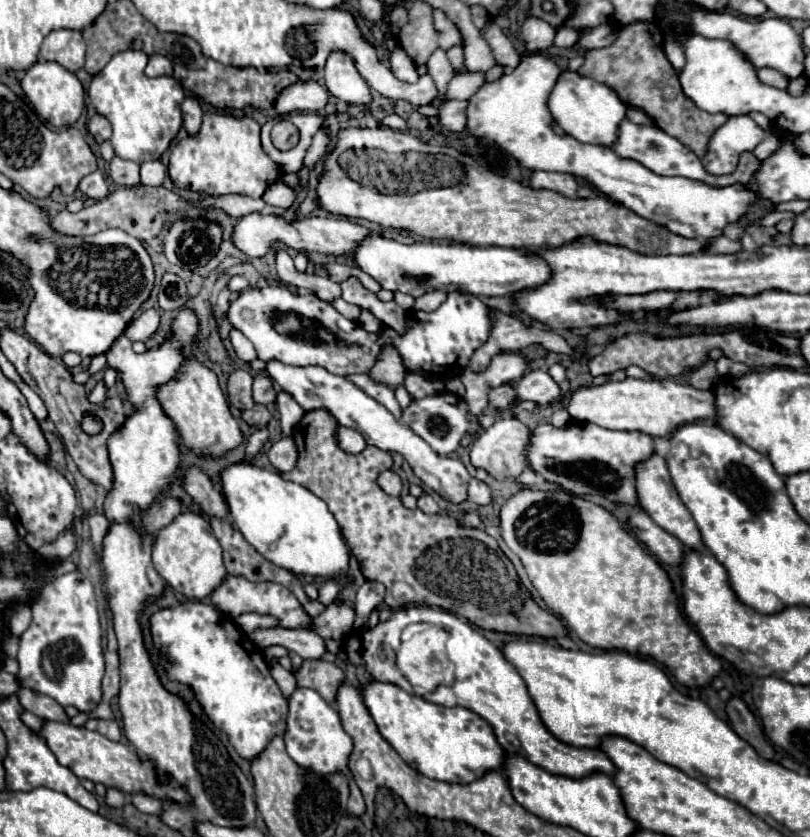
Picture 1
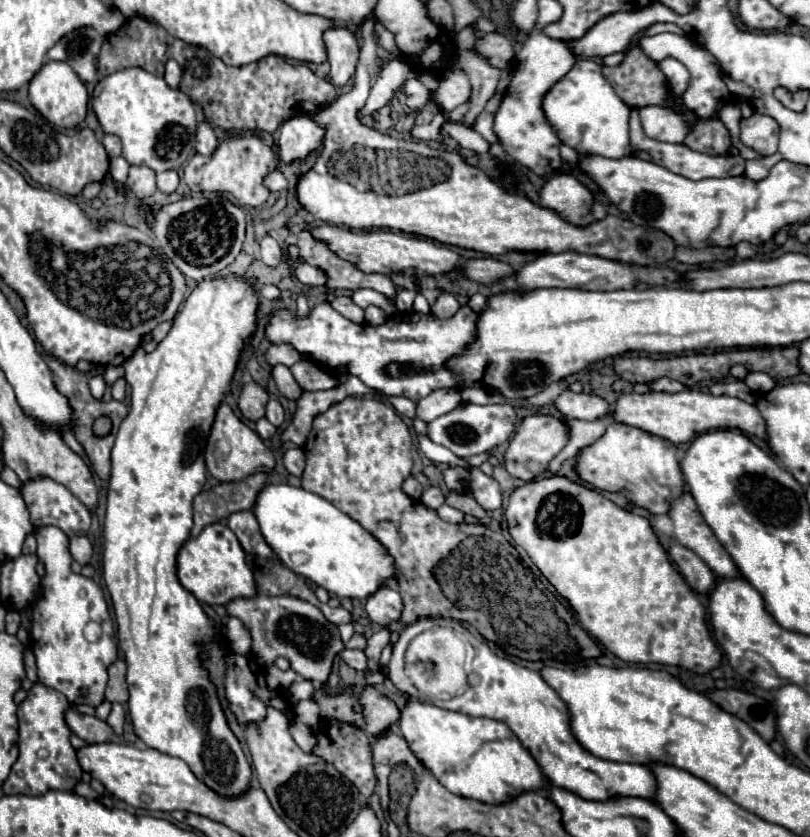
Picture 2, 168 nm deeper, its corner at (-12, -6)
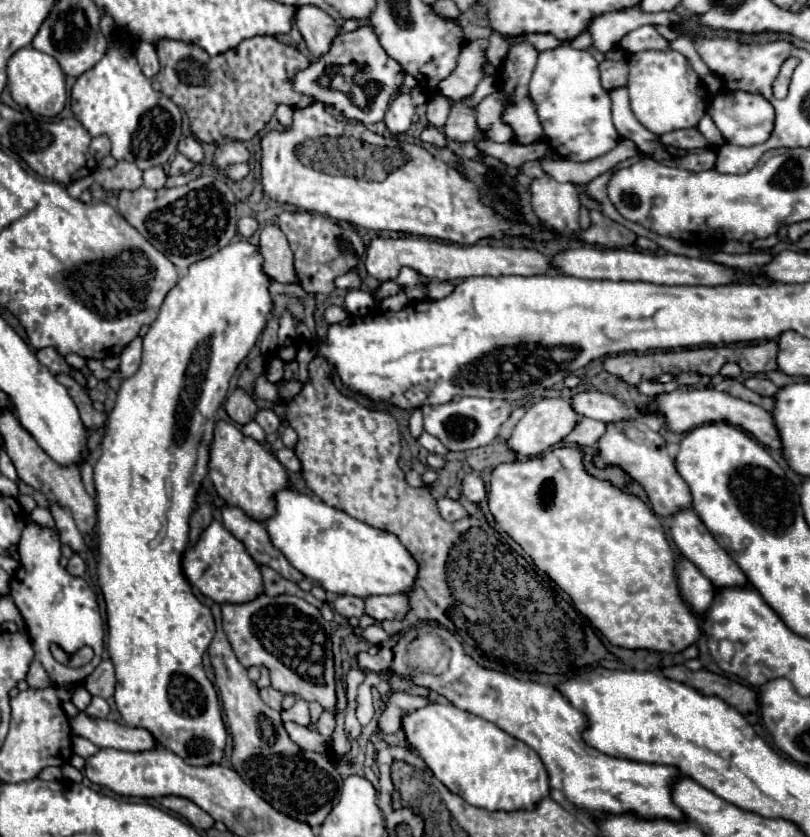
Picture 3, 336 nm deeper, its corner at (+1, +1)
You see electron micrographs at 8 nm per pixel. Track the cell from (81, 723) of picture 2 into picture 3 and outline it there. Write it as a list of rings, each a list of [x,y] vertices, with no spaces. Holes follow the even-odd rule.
[[[78,713],[76,717],[70,719],[70,723],[76,735],[90,739],[94,745],[102,749],[110,747],[120,751],[142,753],[158,747],[154,735],[142,727],[128,727],[108,719],[94,719],[94,717],[88,717],[86,713]]]

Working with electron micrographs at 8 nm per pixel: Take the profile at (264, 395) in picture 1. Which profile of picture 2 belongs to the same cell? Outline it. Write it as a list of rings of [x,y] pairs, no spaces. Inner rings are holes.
[[[273,398],[267,402],[267,420],[271,424],[275,424],[275,426],[281,426],[283,420],[285,420],[285,412],[283,412],[281,404],[277,400],[273,400]]]

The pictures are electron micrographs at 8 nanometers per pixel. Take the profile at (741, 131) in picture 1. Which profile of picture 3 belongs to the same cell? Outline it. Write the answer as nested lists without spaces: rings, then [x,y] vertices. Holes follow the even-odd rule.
[[[720,89],[708,97],[708,115],[712,117],[714,125],[718,127],[718,131],[728,143],[742,145],[742,147],[760,145],[768,141],[774,129],[774,107],[760,93],[748,93],[740,89],[738,91]]]

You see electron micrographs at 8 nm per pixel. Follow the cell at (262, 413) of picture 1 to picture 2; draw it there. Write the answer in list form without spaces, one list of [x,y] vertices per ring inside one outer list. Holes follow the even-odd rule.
[[[261,418],[261,420],[257,420],[257,434],[261,438],[271,438],[277,434],[277,428],[267,418]]]

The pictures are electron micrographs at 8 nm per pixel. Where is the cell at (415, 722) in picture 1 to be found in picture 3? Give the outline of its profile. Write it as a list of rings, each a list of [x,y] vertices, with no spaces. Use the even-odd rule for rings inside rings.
[[[430,703],[416,713],[408,713],[402,727],[432,773],[472,807],[488,811],[534,809],[550,793],[544,763],[526,743],[452,703]]]

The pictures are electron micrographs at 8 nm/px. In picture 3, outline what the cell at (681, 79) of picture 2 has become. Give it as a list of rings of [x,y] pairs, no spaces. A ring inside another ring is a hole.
[[[640,51],[630,55],[630,77],[628,77],[628,91],[630,103],[636,119],[658,137],[676,129],[690,129],[696,127],[702,115],[706,113],[706,85],[694,73],[688,63],[688,57],[674,51]]]

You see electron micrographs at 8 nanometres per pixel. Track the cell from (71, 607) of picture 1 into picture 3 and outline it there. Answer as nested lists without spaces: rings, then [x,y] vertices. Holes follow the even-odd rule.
[[[26,523],[20,545],[18,545],[18,555],[20,555],[20,567],[16,569],[12,581],[10,581],[10,597],[14,599],[16,607],[20,609],[24,621],[26,621],[26,631],[32,641],[36,659],[44,665],[48,675],[52,677],[54,685],[80,685],[88,673],[96,669],[100,663],[102,655],[102,645],[104,645],[104,625],[98,613],[98,603],[94,591],[88,587],[88,583],[80,577],[72,577],[64,567],[60,567],[60,541],[54,531],[48,527],[40,527],[36,523]],[[50,643],[58,643],[64,651],[74,653],[76,649],[90,645],[94,649],[94,657],[88,665],[72,669],[66,665],[60,665],[52,653],[50,653]]]

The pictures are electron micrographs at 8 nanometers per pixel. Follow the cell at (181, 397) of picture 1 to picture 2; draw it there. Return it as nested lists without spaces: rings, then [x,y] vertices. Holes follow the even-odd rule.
[[[219,404],[217,408],[217,414],[215,414],[215,420],[213,420],[213,426],[211,426],[211,436],[207,440],[207,446],[205,446],[205,464],[207,464],[207,470],[209,474],[217,474],[213,478],[217,478],[219,482],[229,482],[229,480],[241,480],[241,476],[249,476],[249,472],[257,472],[257,468],[265,468],[265,472],[271,472],[273,466],[275,466],[275,460],[273,460],[273,454],[265,448],[263,440],[259,438],[257,432],[253,432],[251,428],[247,428],[231,410],[229,404]]]

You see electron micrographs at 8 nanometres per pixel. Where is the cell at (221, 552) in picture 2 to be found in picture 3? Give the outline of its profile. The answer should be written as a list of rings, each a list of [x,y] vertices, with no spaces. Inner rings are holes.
[[[212,521],[212,525],[202,533],[200,541],[184,553],[182,567],[188,581],[198,587],[202,595],[214,599],[216,603],[248,603],[264,591],[258,563],[248,555],[246,547],[218,521]]]

